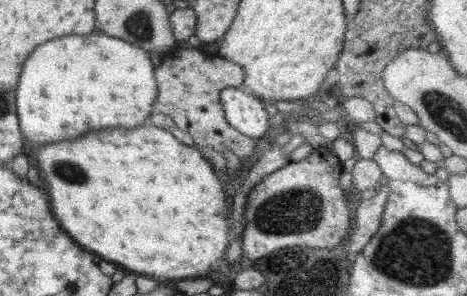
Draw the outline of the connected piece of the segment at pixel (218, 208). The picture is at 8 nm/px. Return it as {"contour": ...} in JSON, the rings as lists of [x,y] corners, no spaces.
{"contour":[[[144,123],[131,130],[91,132],[73,142],[43,144],[37,152],[40,176],[49,184],[51,208],[61,228],[80,247],[127,272],[152,278],[201,278],[229,246],[227,201],[207,155],[181,143],[170,130]]]}

